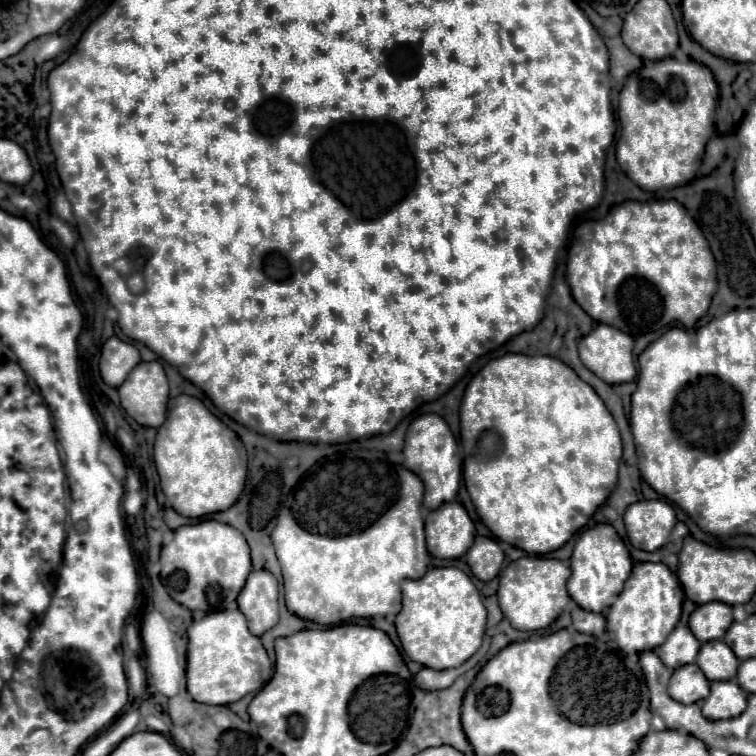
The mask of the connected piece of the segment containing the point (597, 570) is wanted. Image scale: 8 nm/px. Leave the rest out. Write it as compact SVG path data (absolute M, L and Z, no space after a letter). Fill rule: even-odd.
M597 524L595 528L585 530L577 538L577 544L573 548L573 556L571 556L571 578L567 582L569 596L583 610L603 612L621 594L625 580L631 574L631 568L633 568L631 556L629 556L627 548L625 548L625 542L615 532L615 528L611 524ZM573 566L575 566L575 572L573 572Z

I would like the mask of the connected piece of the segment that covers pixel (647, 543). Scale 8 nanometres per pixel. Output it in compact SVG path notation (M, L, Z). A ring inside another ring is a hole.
M663 500L635 502L627 508L623 520L631 544L647 552L661 548L677 522L675 510Z

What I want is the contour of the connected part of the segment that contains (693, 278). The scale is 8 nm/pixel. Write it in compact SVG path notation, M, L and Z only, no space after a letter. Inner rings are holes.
M657 200L657 202L623 202L615 208L611 208L611 212L603 218L603 220L587 221L585 226L581 226L575 234L575 242L569 248L569 260L567 260L567 282L571 286L571 294L575 298L575 302L595 320L601 324L609 324L633 338L647 334L647 332L655 332L661 330L673 322L685 326L685 328L693 328L695 322L705 316L705 312L709 310L713 292L717 288L717 274L715 274L715 262L713 262L713 254L709 250L709 244L702 233L699 223L694 218L689 218L689 214L685 212L685 208L677 202L677 200Z

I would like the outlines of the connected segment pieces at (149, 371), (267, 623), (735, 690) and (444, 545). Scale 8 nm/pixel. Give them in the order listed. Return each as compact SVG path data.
M139 362L119 386L119 398L125 412L137 424L159 428L165 420L169 400L163 366L159 362Z
M253 570L249 574L249 582L245 584L245 590L241 590L237 604L247 618L251 634L261 636L277 624L279 620L277 596L279 582L271 572Z
M711 682L709 696L701 702L703 716L707 720L737 718L747 706L747 694L737 682Z
M447 502L433 510L425 518L427 550L433 558L459 558L463 556L475 538L475 526L459 502Z

